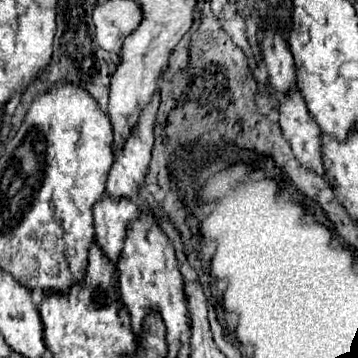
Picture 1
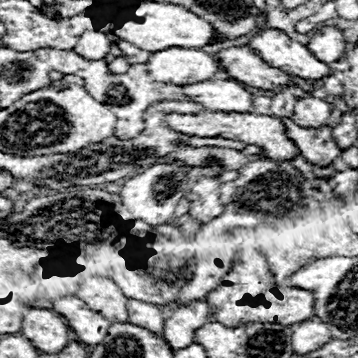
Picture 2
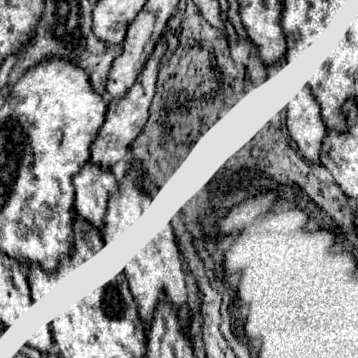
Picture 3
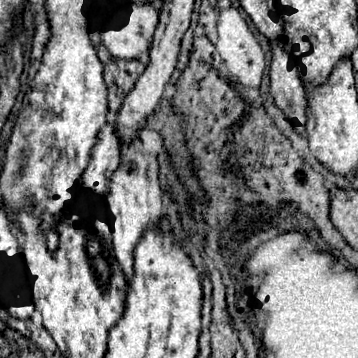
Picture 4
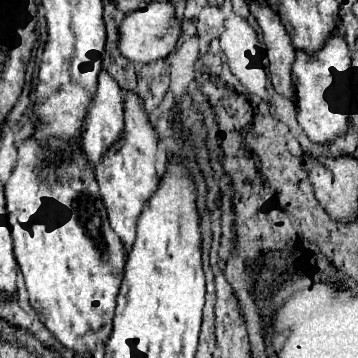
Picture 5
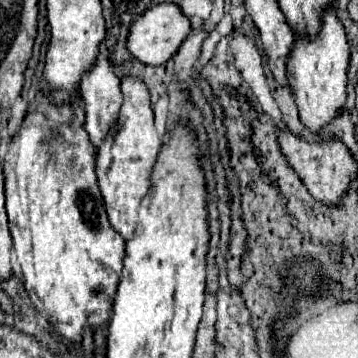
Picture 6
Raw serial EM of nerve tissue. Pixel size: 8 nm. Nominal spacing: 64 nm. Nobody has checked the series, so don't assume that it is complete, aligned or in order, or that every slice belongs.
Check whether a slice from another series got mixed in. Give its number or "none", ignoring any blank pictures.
2

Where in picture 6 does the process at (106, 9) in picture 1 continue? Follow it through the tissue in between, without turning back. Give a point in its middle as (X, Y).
(154, 39)

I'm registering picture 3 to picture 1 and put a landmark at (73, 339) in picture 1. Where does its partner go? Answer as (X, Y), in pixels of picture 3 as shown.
(88, 347)

